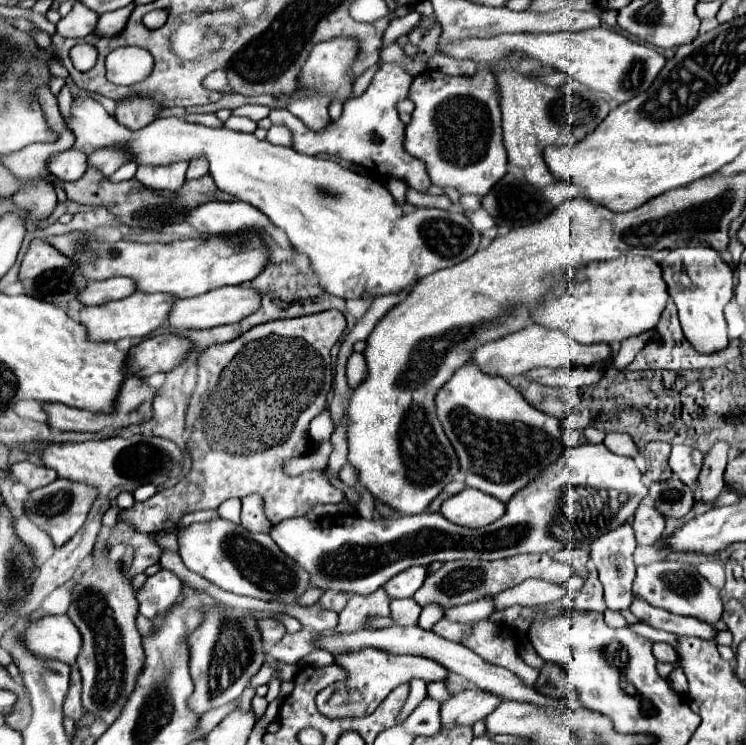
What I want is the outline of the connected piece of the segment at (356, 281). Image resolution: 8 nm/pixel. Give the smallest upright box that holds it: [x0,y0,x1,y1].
[65,95,481,299]

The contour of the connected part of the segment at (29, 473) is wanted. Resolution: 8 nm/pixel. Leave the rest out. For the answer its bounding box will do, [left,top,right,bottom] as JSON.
[11,461,57,489]

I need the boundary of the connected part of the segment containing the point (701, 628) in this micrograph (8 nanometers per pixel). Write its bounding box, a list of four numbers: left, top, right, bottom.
[629,597,717,639]

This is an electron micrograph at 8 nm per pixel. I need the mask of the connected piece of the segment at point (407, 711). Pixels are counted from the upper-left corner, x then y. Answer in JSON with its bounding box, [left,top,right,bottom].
[397,679,427,723]

